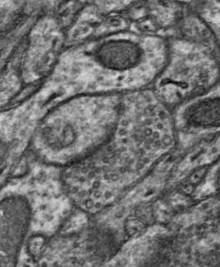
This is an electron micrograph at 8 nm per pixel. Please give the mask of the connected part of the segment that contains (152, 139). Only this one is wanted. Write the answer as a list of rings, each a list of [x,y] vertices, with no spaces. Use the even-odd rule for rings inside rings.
[[[153,87],[127,91],[122,93],[118,119],[110,138],[86,157],[64,166],[61,178],[75,207],[94,215],[114,203],[132,185],[150,173],[162,156],[176,147],[172,110],[158,97]]]

